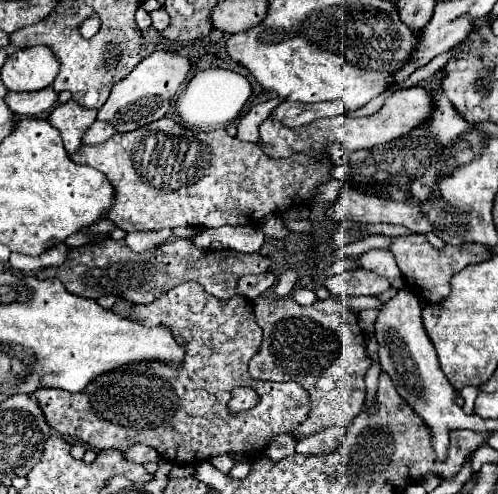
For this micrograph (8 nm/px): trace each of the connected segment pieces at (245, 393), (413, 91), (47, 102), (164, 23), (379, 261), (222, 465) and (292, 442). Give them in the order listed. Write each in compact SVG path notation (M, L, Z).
M249 388L233 390L233 398L229 402L229 406L233 410L249 410L249 408L253 408L253 404L257 404L257 394L253 394Z
M413 86L407 90L399 90L395 94L391 94L383 108L369 116L369 118L349 118L347 114L339 114L333 118L321 118L315 120L307 126L299 126L299 128L287 128L283 124L277 124L273 120L265 120L259 126L259 142L263 152L269 158L283 158L283 156L291 156L293 152L307 152L313 158L321 158L321 148L325 148L329 142L339 142L343 144L343 148L348 152L353 150L363 150L363 148L373 148L379 144L387 144L391 140L397 140L405 134L409 134L411 130L419 128L421 124L429 122L431 116L435 112L435 100L433 100L433 90L431 88L423 88L423 86Z
M47 86L43 90L27 92L27 94L7 92L5 102L7 102L7 106L11 108L13 114L37 116L37 114L43 114L43 112L51 110L55 106L55 102L57 102L57 96L59 94L53 90L53 86Z
M163 8L155 10L155 12L149 12L149 14L151 14L151 20L153 20L153 28L157 28L159 32L163 32L169 26L169 22L171 22L169 14Z
M369 250L360 256L358 261L362 268L375 272L387 279L403 278L394 255L389 250Z
M227 454L213 457L209 460L209 463L225 474L229 473L235 465L235 461Z
M287 434L287 436L277 436L277 440L273 440L267 448L267 458L269 460L283 460L287 456L293 456L295 454L295 446L297 446L297 440Z

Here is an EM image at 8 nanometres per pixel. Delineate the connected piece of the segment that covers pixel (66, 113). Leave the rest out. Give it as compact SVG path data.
M69 100L61 106L57 106L51 116L51 124L61 132L63 146L69 154L75 154L81 148L83 134L89 130L89 126L97 120L97 110L89 110L79 106L75 100Z

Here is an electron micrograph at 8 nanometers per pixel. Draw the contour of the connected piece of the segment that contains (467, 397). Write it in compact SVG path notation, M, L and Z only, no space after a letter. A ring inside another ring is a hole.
M465 386L465 388L461 390L461 396L463 396L463 400L465 400L463 410L465 410L467 414L471 414L471 406L473 406L473 402L475 402L475 398L477 398L479 390L481 390L479 386Z

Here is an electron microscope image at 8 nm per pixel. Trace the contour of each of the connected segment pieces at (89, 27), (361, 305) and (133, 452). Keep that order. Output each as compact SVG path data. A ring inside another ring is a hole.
M87 18L87 20L81 24L79 32L81 32L81 36L87 36L87 38L95 36L95 34L99 32L99 20L97 20L97 18Z
M351 298L349 300L349 306L353 308L353 310L367 310L367 308L375 308L375 310L379 310L381 308L381 300L379 298Z
M133 446L125 452L125 456L129 456L129 460L137 460L137 464L145 464L145 462L159 462L159 454L153 452L153 448L149 446Z

